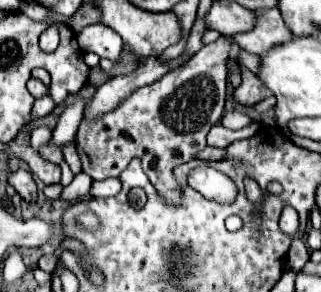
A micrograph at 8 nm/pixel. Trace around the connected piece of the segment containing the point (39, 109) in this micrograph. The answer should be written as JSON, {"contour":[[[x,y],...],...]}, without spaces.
{"contour":[[[46,92],[42,98],[38,98],[38,100],[34,102],[34,108],[32,108],[32,120],[50,114],[50,112],[54,110],[54,106],[56,106],[56,104],[54,104],[54,100],[50,98],[50,92]]]}

